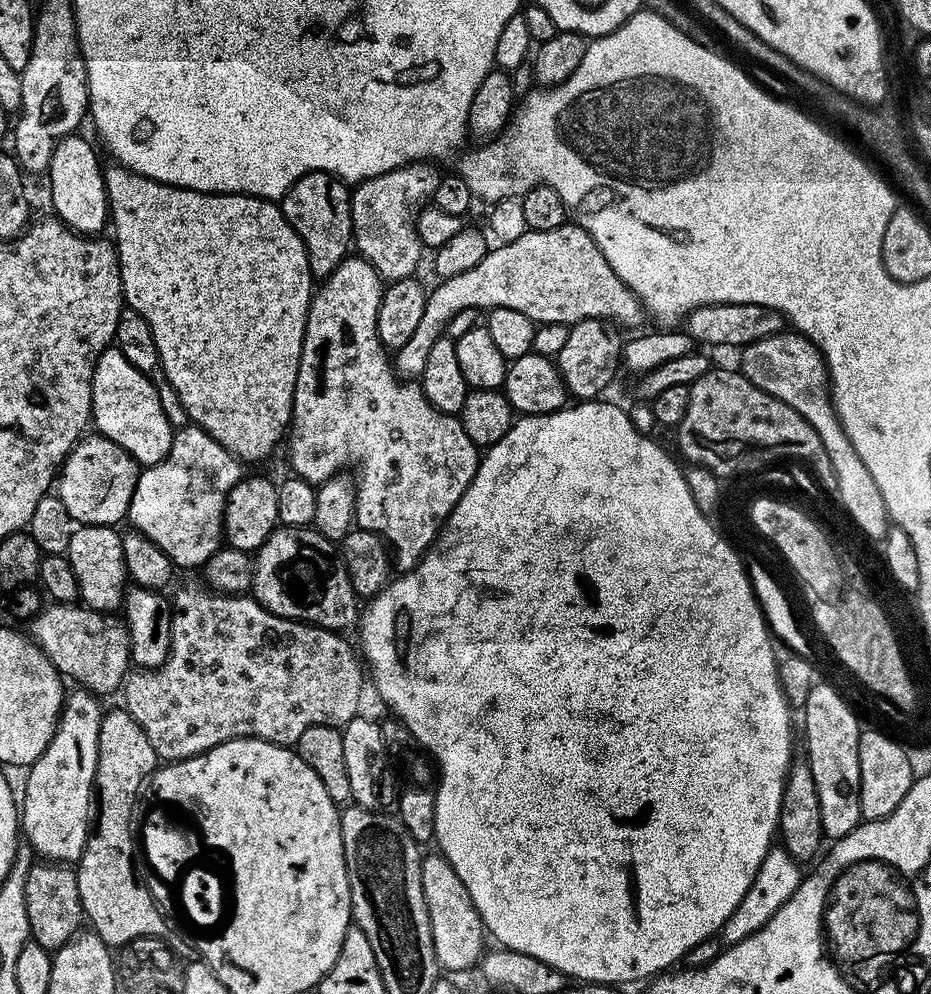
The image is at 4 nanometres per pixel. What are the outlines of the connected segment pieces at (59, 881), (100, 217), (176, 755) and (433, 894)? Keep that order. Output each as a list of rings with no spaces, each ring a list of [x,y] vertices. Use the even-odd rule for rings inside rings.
[[[36,862],[27,874],[24,888],[31,939],[54,952],[63,947],[84,924],[76,870],[59,862]]]
[[[80,134],[62,138],[58,146],[54,146],[54,158],[50,158],[50,166],[46,173],[48,188],[52,191],[52,208],[61,222],[73,232],[95,237],[110,220],[108,195],[104,189],[104,173],[102,163],[96,157],[92,144],[83,140]]]
[[[188,584],[185,588],[178,589],[176,597],[172,596],[170,603],[172,641],[170,642],[168,656],[156,668],[141,668],[129,671],[122,685],[122,693],[124,692],[122,708],[128,712],[136,725],[140,727],[142,734],[148,739],[150,746],[161,761],[185,760],[191,756],[209,752],[214,746],[231,740],[265,740],[271,744],[294,746],[298,742],[298,738],[302,738],[302,733],[310,730],[310,726],[325,724],[331,728],[343,729],[344,725],[349,724],[355,716],[361,715],[360,699],[364,696],[366,672],[362,667],[362,660],[357,649],[355,647],[352,649],[343,640],[345,637],[341,633],[332,632],[328,628],[317,628],[315,624],[302,624],[299,620],[282,618],[278,614],[263,608],[251,595],[214,592],[204,586],[199,588],[196,584]]]
[[[439,854],[433,856],[425,855],[420,862],[422,870],[422,894],[426,894],[426,910],[430,914],[430,930],[434,938],[434,950],[436,951],[436,961],[439,962],[441,969],[452,972],[464,972],[467,968],[475,969],[479,965],[485,951],[484,936],[486,940],[486,929],[466,886],[462,886],[462,878],[454,874],[454,866]]]

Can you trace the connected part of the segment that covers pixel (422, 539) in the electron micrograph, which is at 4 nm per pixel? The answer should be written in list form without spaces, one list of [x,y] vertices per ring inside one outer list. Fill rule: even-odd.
[[[358,254],[349,255],[348,259],[342,261],[330,275],[323,277],[321,284],[324,285],[321,288],[319,285],[313,291],[312,304],[308,308],[308,317],[306,318],[306,330],[304,331],[304,341],[302,342],[298,378],[296,379],[296,389],[292,399],[292,422],[290,431],[286,436],[288,464],[292,467],[291,471],[295,475],[301,476],[306,483],[313,486],[325,484],[331,476],[348,470],[344,468],[356,468],[356,476],[354,475],[356,486],[355,527],[365,528],[367,532],[374,533],[375,536],[379,536],[381,540],[391,545],[395,555],[398,557],[399,567],[401,564],[401,569],[407,570],[418,563],[420,557],[435,542],[436,536],[448,521],[448,515],[452,513],[454,506],[458,506],[458,498],[462,498],[462,494],[466,494],[466,486],[470,486],[470,482],[478,470],[482,452],[481,449],[477,448],[476,443],[472,441],[470,434],[466,434],[459,415],[450,412],[439,412],[428,401],[426,394],[420,389],[419,383],[409,382],[398,375],[389,353],[384,345],[381,344],[376,333],[376,315],[378,314],[378,306],[380,305],[384,288],[382,287],[380,276],[374,270],[374,266],[370,266]]]

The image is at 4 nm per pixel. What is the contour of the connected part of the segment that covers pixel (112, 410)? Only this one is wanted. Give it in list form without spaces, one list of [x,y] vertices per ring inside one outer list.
[[[115,346],[105,348],[94,366],[91,423],[94,428],[96,424],[95,431],[99,435],[110,438],[110,442],[122,446],[122,450],[129,452],[141,466],[162,462],[174,439],[172,423],[162,410],[162,402],[158,402],[158,390],[152,385],[150,378],[146,374],[142,374],[142,370],[138,370],[134,366],[130,366],[130,362],[126,362],[126,354],[122,354]]]

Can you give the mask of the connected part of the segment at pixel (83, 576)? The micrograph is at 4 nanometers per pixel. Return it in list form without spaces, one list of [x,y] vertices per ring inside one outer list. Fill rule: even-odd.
[[[79,525],[66,553],[73,574],[78,580],[81,601],[99,612],[117,611],[125,598],[128,575],[123,560],[122,536],[116,531],[118,530],[111,525]]]

